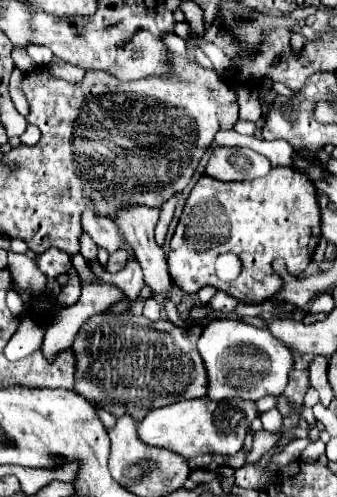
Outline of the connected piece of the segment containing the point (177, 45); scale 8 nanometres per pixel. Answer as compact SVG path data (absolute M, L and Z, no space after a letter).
M164 35L164 45L170 49L170 51L174 51L174 53L178 53L178 55L184 55L184 47L186 47L186 43L184 43L184 39L182 37L178 37L178 35Z

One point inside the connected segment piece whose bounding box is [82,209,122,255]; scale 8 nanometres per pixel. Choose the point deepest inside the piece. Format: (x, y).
(104, 233)

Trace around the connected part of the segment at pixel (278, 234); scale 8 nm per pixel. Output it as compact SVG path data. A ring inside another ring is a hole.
M272 167L264 179L231 182L204 175L190 191L172 235L168 269L172 281L188 293L212 285L242 303L262 303L272 299L284 287L284 279L272 271L270 263L276 257L282 257L294 277L302 275L312 261L320 237L316 187L312 187L312 181L302 171L292 167ZM222 227L230 227L224 241ZM226 251L232 251L242 261L242 273L230 283L220 281L214 271L216 257Z

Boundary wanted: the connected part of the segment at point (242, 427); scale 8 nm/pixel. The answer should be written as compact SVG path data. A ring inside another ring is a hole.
M202 397L192 401L176 401L172 405L148 411L148 415L140 421L138 435L142 443L148 443L152 447L168 447L170 451L184 455L186 459L196 455L206 455L206 453L234 455L240 451L248 425L254 419L256 419L256 409L252 401L224 399L216 403L212 399Z

